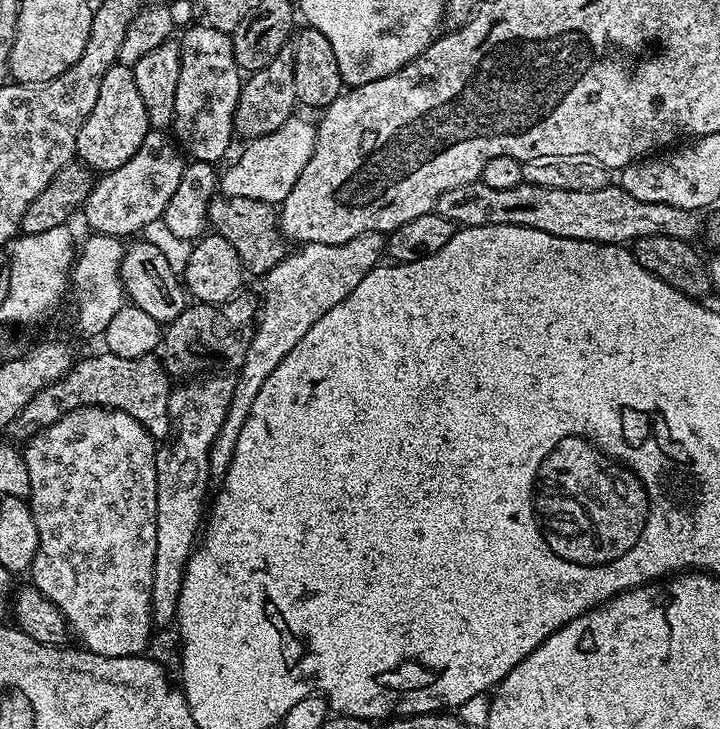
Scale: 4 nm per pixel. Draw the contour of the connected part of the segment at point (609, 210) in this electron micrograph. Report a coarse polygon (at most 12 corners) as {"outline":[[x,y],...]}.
{"outline":[[457,186],[438,198],[457,226],[526,226],[631,245],[695,241],[699,211],[602,190]]}

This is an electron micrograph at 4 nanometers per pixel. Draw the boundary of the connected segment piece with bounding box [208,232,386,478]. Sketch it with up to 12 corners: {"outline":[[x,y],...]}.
{"outline":[[383,232],[305,244],[262,277],[208,470],[222,478],[262,382],[381,263]]}

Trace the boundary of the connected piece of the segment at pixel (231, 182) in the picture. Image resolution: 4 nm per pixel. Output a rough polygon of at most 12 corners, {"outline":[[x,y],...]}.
{"outline":[[316,124],[251,141],[218,180],[228,198],[279,205],[306,170]]}

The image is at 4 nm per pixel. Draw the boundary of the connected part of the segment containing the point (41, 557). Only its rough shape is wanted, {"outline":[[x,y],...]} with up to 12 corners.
{"outline":[[117,408],[27,437],[31,583],[147,653],[157,441]]}

